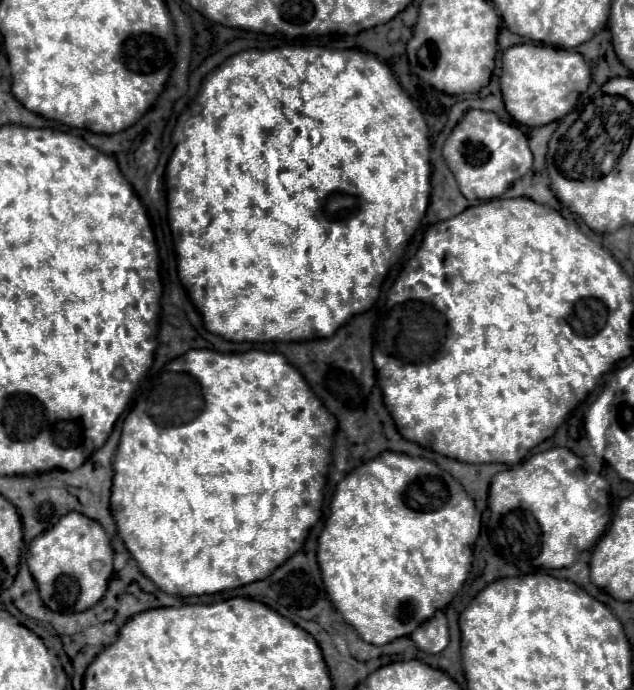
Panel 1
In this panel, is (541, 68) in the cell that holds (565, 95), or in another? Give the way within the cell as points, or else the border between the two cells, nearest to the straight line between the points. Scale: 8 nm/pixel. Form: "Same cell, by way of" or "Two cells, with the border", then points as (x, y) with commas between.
Same cell, by way of (546, 88)

